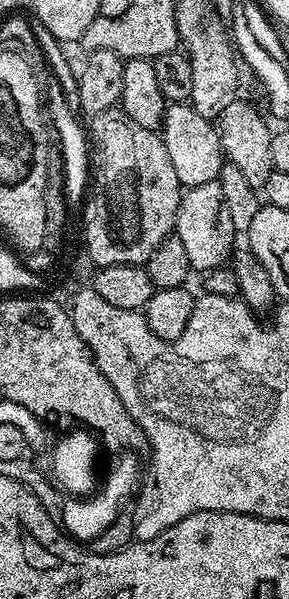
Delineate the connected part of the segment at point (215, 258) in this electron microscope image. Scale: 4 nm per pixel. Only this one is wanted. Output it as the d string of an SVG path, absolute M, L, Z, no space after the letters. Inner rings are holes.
M217 180L184 189L177 211L175 235L179 242L183 242L183 250L187 250L189 266L194 273L204 274L216 268L224 268L230 263L239 233L231 222L227 202L223 202L223 190Z

